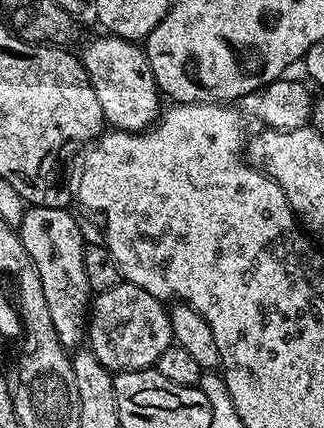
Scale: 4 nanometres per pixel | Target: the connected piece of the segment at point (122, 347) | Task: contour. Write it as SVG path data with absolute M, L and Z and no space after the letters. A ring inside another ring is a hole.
M120 281L113 288L98 291L89 307L86 337L89 348L101 364L112 372L150 370L173 344L168 307L157 296L137 288L137 284Z

